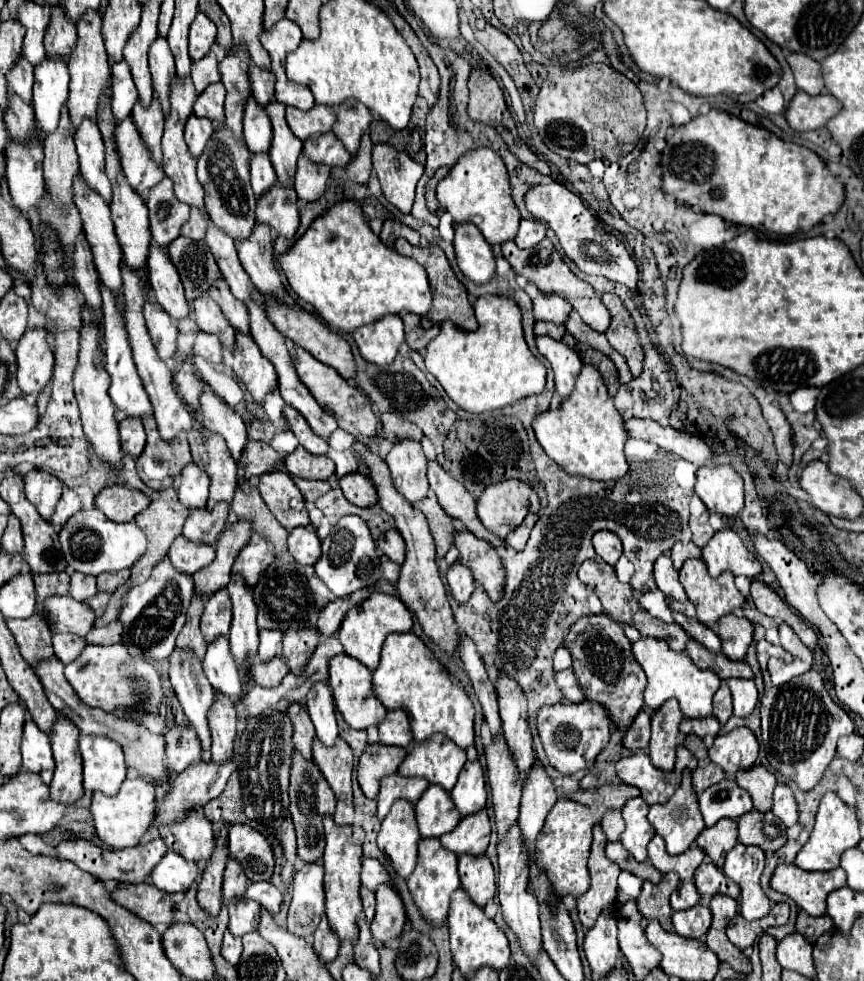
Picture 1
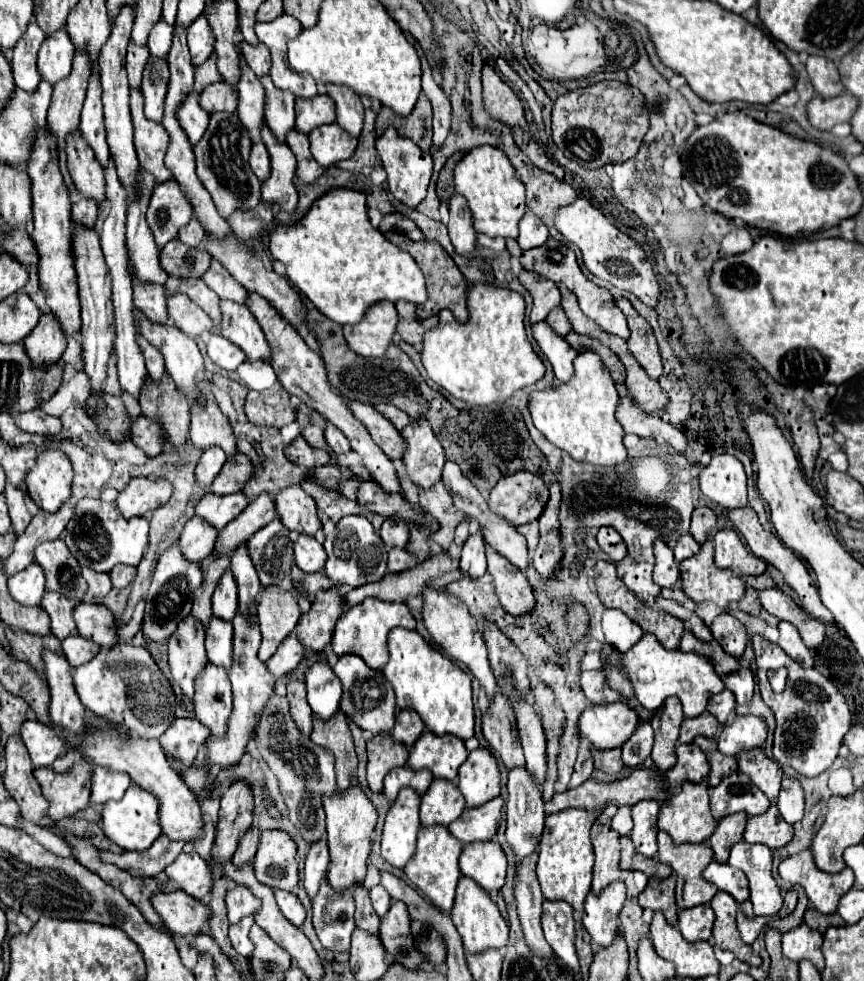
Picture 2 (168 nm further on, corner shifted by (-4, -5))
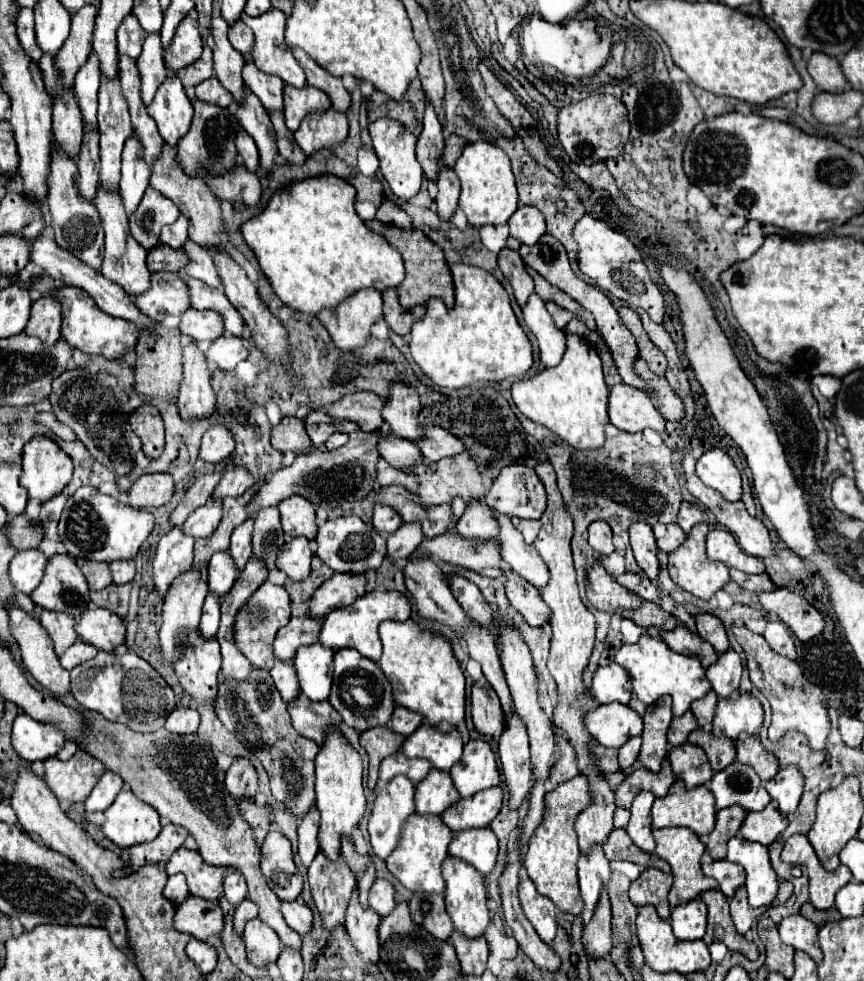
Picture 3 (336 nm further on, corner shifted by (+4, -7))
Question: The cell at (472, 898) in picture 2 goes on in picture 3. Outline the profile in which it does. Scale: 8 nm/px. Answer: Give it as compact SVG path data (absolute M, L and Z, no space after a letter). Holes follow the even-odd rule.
M447 858L443 866L443 878L447 882L445 890L445 904L447 904L447 914L459 934L465 938L479 938L485 934L491 918L489 918L489 908L487 908L487 890L483 884L483 878L471 870L465 862L455 862L455 858Z

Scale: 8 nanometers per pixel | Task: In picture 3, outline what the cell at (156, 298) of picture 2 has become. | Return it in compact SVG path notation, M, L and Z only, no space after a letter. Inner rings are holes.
M97 194L97 210L101 214L103 220L103 228L105 228L105 256L103 256L103 270L101 274L105 278L109 278L111 282L119 284L129 296L141 296L143 292L149 290L149 278L151 272L147 270L145 258L147 258L147 250L143 250L129 232L129 218L123 210L123 202L119 198L119 194Z

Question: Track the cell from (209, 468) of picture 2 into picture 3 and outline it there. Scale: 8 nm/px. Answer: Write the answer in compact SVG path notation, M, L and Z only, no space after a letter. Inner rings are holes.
M211 426L201 442L199 458L205 464L221 464L233 452L233 438L225 426Z

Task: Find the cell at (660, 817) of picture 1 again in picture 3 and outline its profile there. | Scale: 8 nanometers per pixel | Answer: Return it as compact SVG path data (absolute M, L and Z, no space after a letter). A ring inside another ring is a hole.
M675 782L669 788L669 794L657 798L651 808L651 828L679 828L687 826L699 838L711 834L715 826L715 800L711 798L709 788L697 786L687 790L683 782Z

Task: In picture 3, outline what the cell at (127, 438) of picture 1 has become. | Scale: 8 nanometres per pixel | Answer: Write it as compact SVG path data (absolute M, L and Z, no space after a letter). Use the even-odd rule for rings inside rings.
M139 406L129 416L131 430L141 438L143 452L147 458L159 458L165 446L165 434L163 434L163 420L155 406Z

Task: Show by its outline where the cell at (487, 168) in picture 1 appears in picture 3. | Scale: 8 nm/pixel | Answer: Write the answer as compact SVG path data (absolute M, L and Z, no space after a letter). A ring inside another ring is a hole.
M487 142L467 144L453 170L461 180L459 208L465 212L469 224L475 228L481 228L487 224L493 224L493 226L507 224L507 220L517 210L517 202L519 202L515 178L513 178L507 154L503 154L503 150Z

